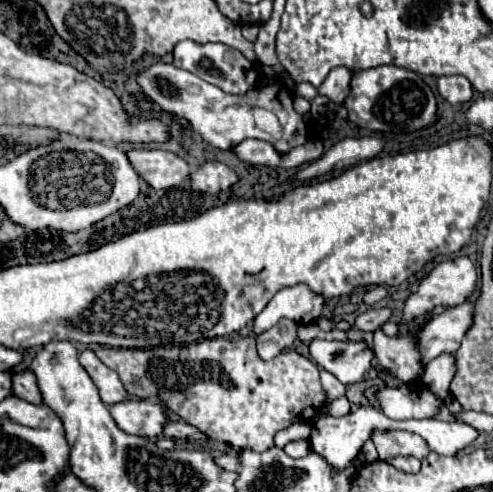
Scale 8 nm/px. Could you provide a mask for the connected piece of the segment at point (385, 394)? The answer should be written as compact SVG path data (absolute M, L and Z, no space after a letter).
M409 382L401 386L383 386L375 392L381 412L393 420L433 418L441 402L425 388L423 382Z

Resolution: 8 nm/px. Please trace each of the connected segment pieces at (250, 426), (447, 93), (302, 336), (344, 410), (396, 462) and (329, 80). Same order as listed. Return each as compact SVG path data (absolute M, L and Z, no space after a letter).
M247 336L247 338L237 338L237 340L229 340L229 338L209 338L209 340L201 340L201 342L191 342L191 344L185 344L185 346L179 346L179 348L165 348L165 346L157 346L157 348L147 348L147 350L137 350L137 348L99 348L97 350L97 358L109 366L111 370L115 370L127 390L129 396L135 396L135 398L147 398L147 396L155 396L159 394L159 398L165 402L165 406L169 406L171 412L179 414L187 424L199 428L203 434L207 434L209 438L217 440L217 442L227 442L231 444L233 448L249 448L249 450L255 450L255 452L265 452L273 446L273 438L279 430L295 424L295 422L309 422L311 418L315 418L319 414L319 408L325 404L325 392L321 388L321 382L319 382L319 368L313 360L301 356L297 350L285 350L281 352L277 358L265 362L257 356L257 350L255 350L255 340L253 336Z
M439 76L437 78L439 94L453 106L461 106L473 98L471 84L465 76Z
M307 324L307 326L299 326L299 340L303 340L303 343L309 344L311 340L341 340L341 342L347 342L347 334L345 332L339 332L339 330L333 330L333 332L323 332L317 324Z
M346 396L343 398L339 398L339 400L335 400L335 402L331 402L331 406L329 406L329 416L345 416L350 412L350 403Z
M399 456L399 458L393 458L393 460L389 460L389 464L393 464L397 470L409 472L409 474L415 474L415 472L421 468L421 462L419 462L417 458L411 458L411 456Z
M341 66L341 68L333 68L317 90L319 94L329 96L335 104L343 104L343 100L349 94L349 82L351 82L351 70Z

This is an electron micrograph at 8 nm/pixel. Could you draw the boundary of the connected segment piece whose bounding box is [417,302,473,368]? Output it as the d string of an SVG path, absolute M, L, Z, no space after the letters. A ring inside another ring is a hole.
M463 302L455 308L447 308L441 314L433 314L417 332L417 348L421 352L421 366L437 358L439 354L455 354L463 336L473 322L473 304Z

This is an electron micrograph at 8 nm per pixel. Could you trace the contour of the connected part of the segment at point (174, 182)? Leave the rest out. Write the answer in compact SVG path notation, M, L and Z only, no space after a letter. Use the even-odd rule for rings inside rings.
M133 148L125 152L135 172L155 190L179 186L181 182L189 180L189 166L177 154L167 150L147 150L147 148Z

